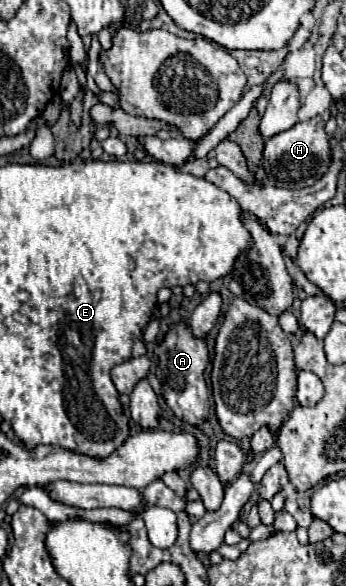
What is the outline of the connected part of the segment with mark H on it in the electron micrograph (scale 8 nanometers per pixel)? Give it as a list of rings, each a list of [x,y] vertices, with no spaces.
[[[313,117],[265,141],[263,169],[271,185],[285,189],[303,189],[321,179],[321,175],[325,175],[329,167],[329,135],[323,127],[323,117]]]

